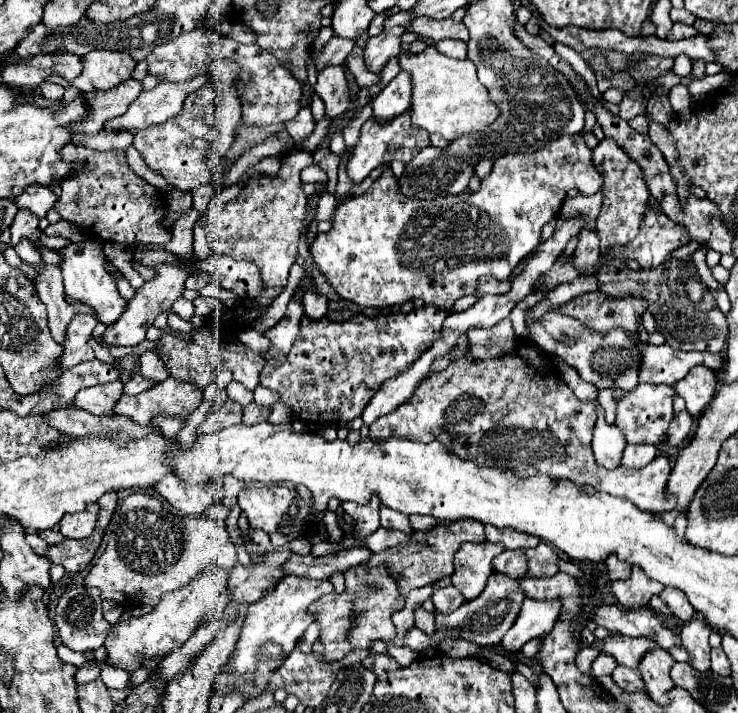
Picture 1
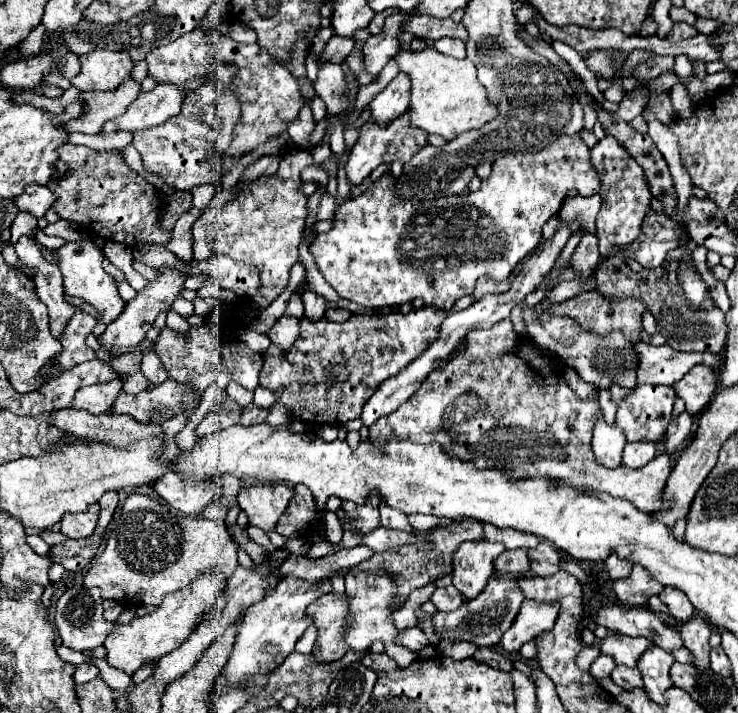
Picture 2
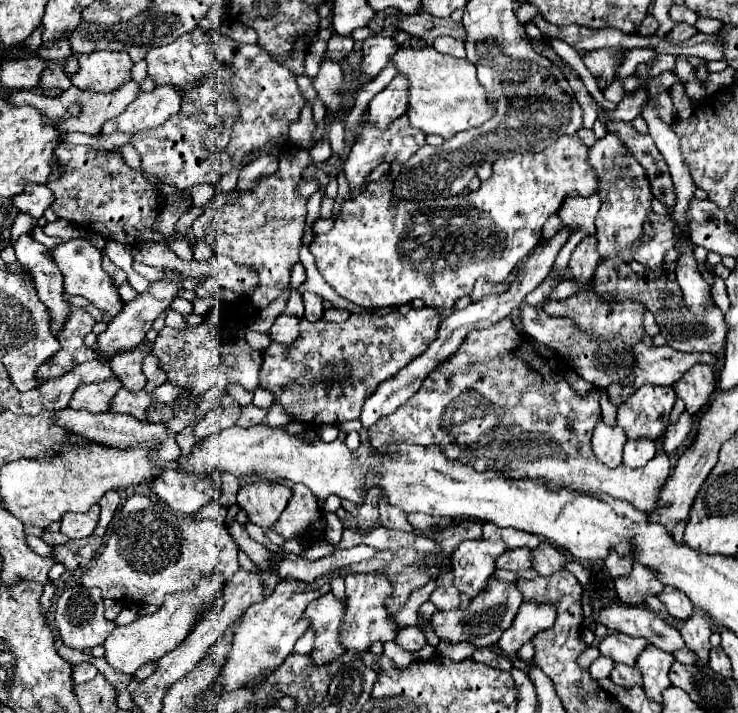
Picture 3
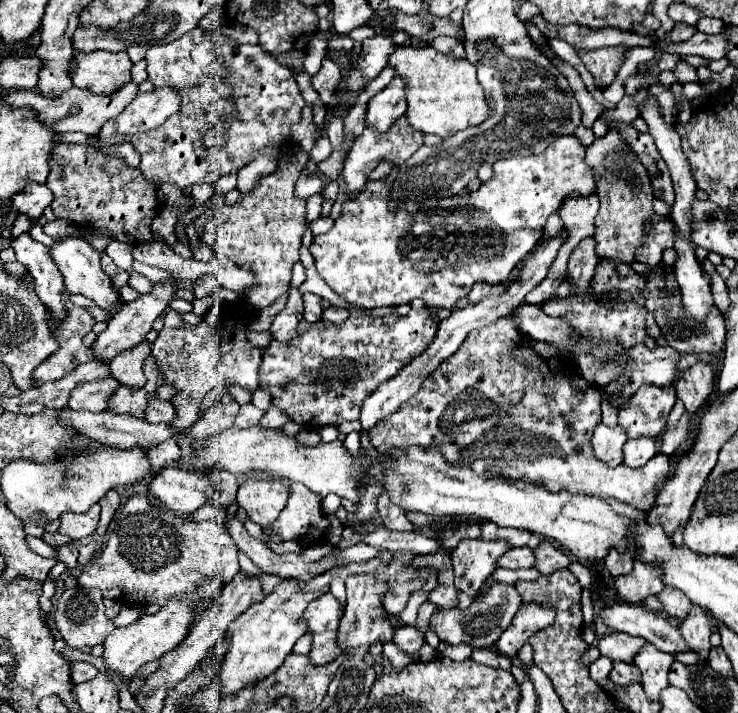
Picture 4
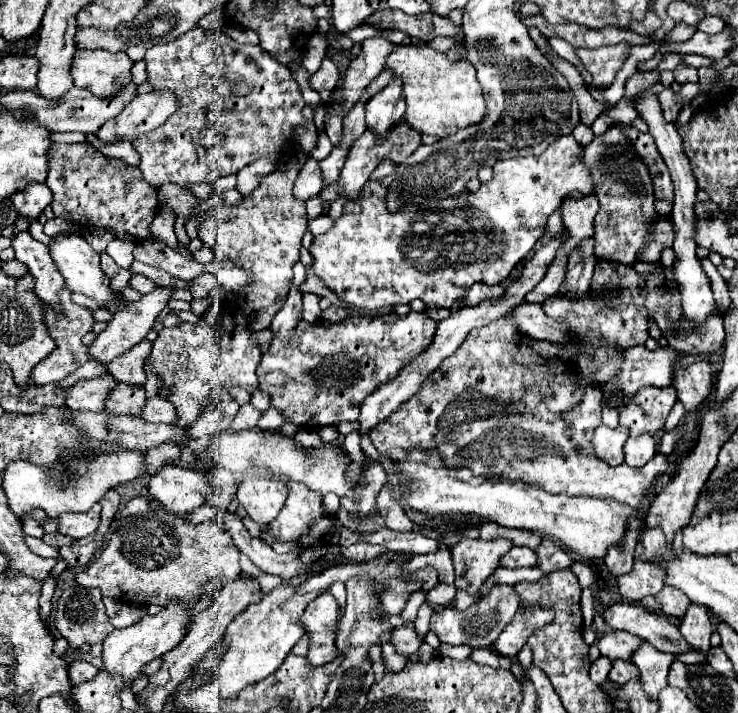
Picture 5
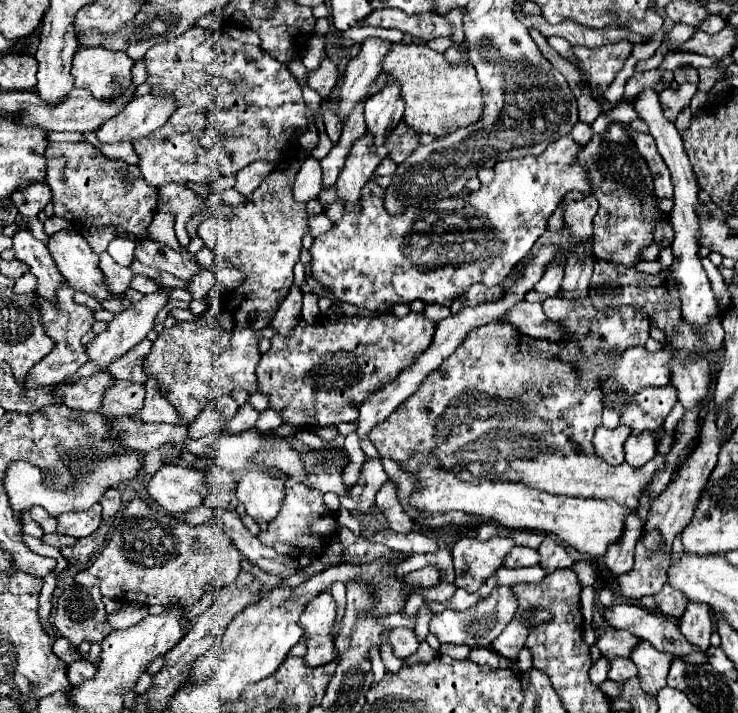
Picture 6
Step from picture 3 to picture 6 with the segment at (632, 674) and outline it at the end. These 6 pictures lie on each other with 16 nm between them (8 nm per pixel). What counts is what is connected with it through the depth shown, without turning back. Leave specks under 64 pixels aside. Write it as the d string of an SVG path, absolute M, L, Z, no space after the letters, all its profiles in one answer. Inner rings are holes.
M610 658L608 662L610 662L608 678L614 680L614 682L626 682L628 678L638 674L636 664L632 660L628 660L628 658Z

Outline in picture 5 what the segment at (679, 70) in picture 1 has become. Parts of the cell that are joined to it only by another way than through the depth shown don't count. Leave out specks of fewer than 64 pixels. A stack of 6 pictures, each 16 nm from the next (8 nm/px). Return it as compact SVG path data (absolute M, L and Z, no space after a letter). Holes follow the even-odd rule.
M680 64L676 70L674 70L674 78L678 84L684 84L684 82L698 82L698 74L696 74L696 68L692 66L686 66L686 64Z

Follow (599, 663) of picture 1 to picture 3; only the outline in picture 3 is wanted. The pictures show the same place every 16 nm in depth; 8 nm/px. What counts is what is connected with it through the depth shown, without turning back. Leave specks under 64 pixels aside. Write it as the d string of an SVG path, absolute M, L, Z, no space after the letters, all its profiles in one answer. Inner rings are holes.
M600 656L596 662L592 662L592 666L590 666L590 676L598 682L598 680L602 680L602 678L608 678L608 674L612 672L612 664L614 664L614 660L608 660L606 656Z

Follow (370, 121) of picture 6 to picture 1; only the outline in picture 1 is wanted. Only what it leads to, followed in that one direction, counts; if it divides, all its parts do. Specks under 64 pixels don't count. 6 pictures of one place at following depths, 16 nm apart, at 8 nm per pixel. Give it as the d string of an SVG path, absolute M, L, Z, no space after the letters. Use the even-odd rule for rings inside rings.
M400 72L374 100L372 100L372 120L386 124L392 118L400 116L402 112L408 110L408 100L410 100L410 80Z

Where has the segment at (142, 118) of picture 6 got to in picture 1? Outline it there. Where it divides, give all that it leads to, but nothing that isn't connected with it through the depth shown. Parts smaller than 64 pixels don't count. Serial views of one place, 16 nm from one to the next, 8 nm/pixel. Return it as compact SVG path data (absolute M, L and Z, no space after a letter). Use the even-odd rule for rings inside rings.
M196 76L190 82L172 84L172 82L160 82L150 92L140 92L140 96L128 106L126 114L118 116L116 120L108 120L104 124L104 132L116 132L116 130L144 130L156 124L164 124L168 118L176 116L182 110L184 98L198 90L202 84L206 84L208 76Z

